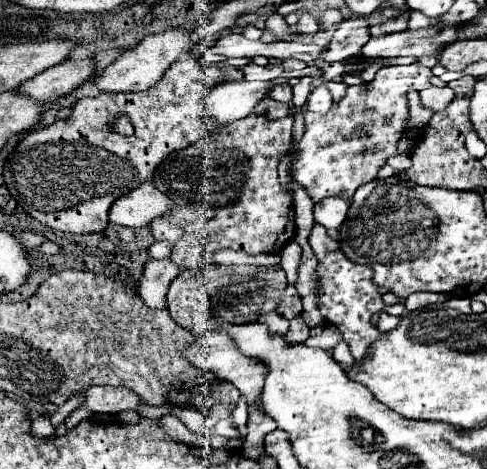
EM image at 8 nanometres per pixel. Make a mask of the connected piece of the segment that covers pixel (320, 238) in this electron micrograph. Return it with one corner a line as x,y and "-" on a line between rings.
313,225
311,235
309,235
309,243
311,243
319,261
321,261
321,257
325,257
325,253
331,253
331,251
339,249
339,243
335,239
329,239
321,225

